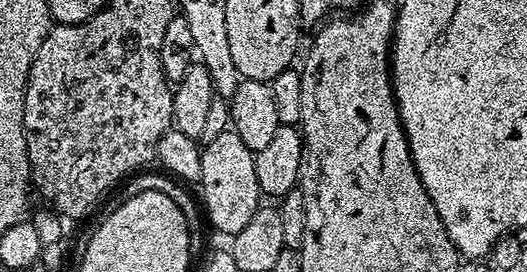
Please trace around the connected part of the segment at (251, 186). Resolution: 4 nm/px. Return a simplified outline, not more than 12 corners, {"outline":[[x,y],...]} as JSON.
{"outline":[[232,131],[204,142],[199,201],[226,235],[262,208],[254,156]]}

